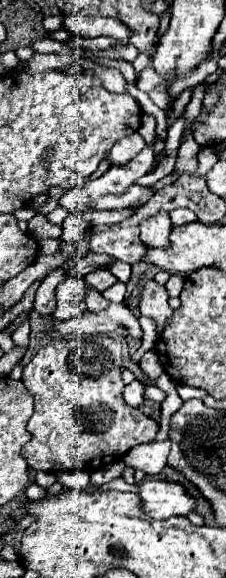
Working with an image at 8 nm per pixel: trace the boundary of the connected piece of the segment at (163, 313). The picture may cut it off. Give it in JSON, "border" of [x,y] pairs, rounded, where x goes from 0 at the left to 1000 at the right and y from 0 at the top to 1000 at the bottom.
{"border":[[[677,484],[650,488],[642,502],[624,509],[615,536],[633,547],[659,547],[695,561],[695,578],[721,578],[721,571],[739,567],[739,561],[765,547],[765,533],[748,529],[748,509],[739,509],[730,495],[704,495]]]}

